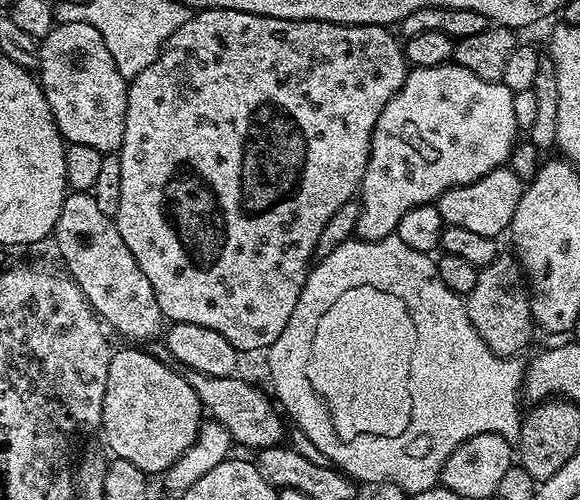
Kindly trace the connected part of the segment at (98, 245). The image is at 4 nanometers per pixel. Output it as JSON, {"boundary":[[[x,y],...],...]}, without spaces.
{"boundary":[[[72,191],[62,201],[55,239],[56,251],[64,262],[63,270],[72,276],[93,311],[109,328],[117,327],[124,335],[147,341],[159,336],[156,334],[160,331],[160,323],[165,322],[165,317],[158,310],[158,301],[150,280],[146,273],[142,273],[138,261],[134,261],[134,253],[126,249],[126,241],[122,241],[122,233],[118,233],[115,218],[106,216],[97,208],[91,193]]]}

